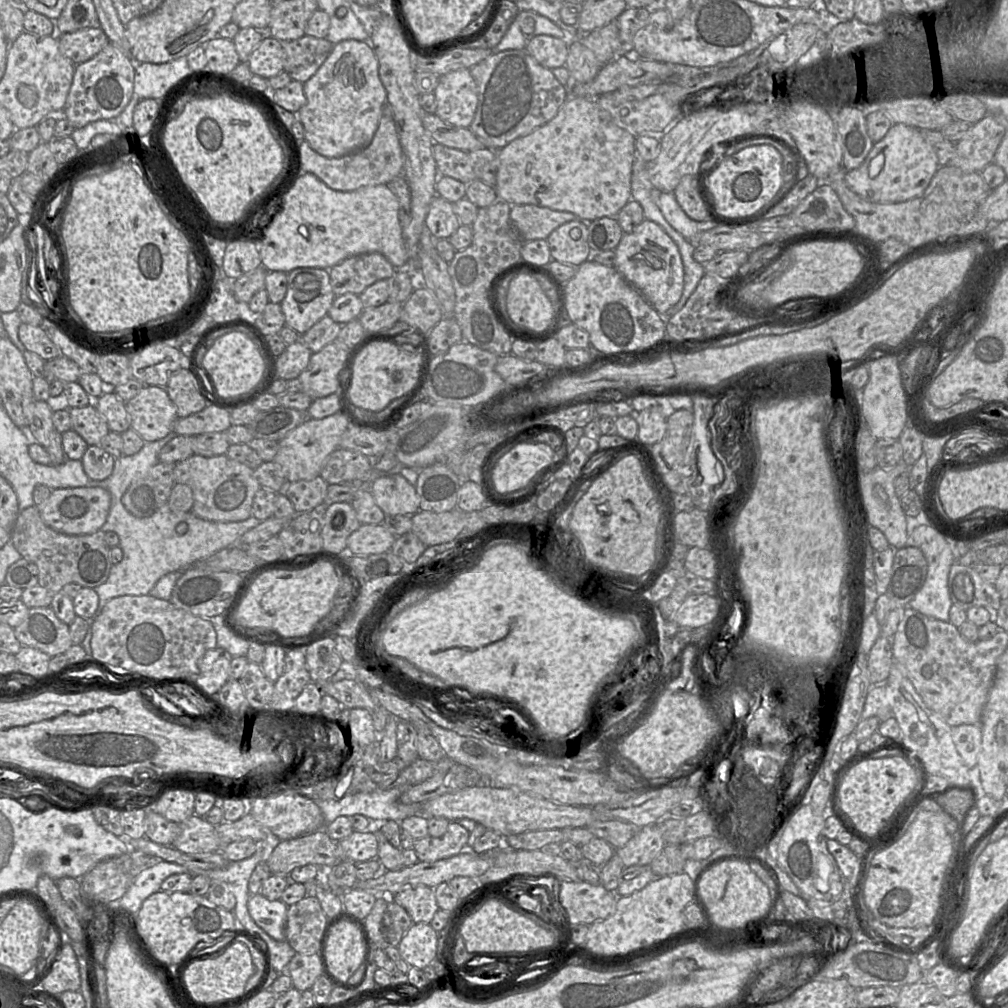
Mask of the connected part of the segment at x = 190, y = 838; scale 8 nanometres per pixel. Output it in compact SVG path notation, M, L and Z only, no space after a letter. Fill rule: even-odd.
M195 814L180 824L181 832L172 846L187 853L209 853L220 851L220 841L215 826Z

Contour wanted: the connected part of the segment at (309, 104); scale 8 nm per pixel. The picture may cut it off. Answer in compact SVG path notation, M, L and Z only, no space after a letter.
M354 39L334 44L326 60L316 73L303 83L306 103L297 113L305 132L305 141L318 154L327 158L339 158L367 147L378 128L384 106L386 90L379 77L379 62L369 41Z

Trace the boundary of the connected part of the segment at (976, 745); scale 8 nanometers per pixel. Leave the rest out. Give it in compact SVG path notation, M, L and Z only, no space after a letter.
M980 723L953 726L951 727L951 736L965 765L969 769L975 767L982 748Z

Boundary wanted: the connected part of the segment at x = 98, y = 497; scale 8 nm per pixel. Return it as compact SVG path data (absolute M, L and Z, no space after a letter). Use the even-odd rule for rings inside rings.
M101 487L51 490L48 499L41 505L36 505L43 522L48 527L66 535L87 535L101 530L110 511L111 495L109 491Z

